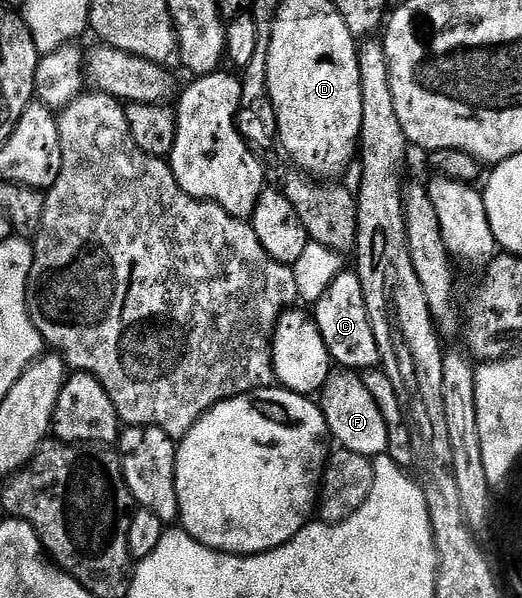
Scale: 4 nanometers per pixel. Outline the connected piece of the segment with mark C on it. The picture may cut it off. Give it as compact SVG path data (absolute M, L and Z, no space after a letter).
M344 268L337 280L333 280L329 288L325 288L325 296L321 296L321 300L314 303L313 317L321 332L321 340L325 340L325 348L330 352L332 363L336 367L366 372L380 365L377 336L373 336L365 304L365 292L354 269Z

